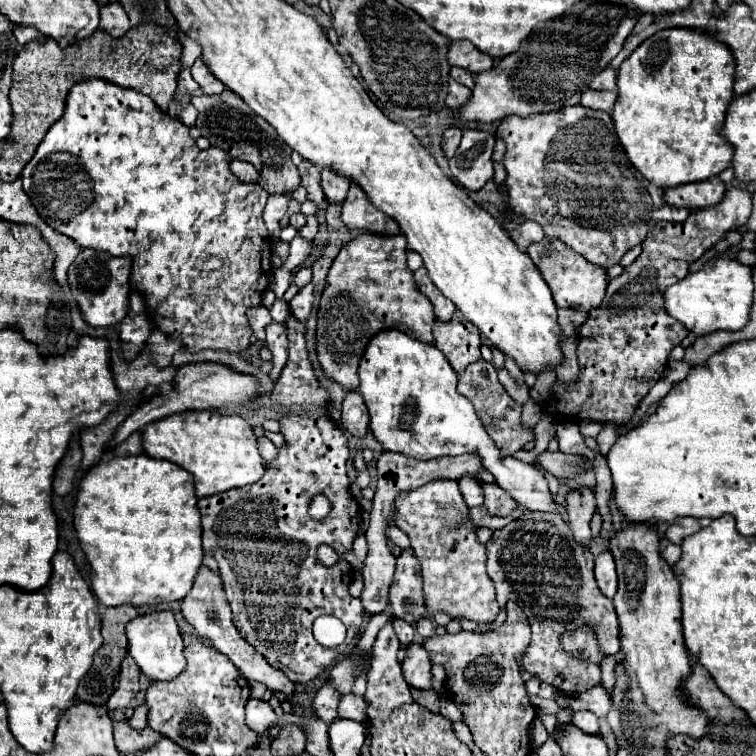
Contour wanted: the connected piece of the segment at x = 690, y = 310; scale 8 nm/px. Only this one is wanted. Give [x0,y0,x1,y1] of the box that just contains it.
[664,255,752,338]

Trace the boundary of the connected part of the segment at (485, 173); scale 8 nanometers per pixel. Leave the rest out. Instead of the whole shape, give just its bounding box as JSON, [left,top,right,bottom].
[448,130,494,192]

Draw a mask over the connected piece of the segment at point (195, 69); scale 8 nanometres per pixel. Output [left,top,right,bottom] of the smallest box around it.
[192,58,226,94]

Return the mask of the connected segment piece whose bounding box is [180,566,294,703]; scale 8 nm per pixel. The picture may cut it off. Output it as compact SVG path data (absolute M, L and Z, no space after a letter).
M200 566L198 570L198 576L194 580L194 586L192 590L188 592L188 596L182 600L182 616L198 630L200 636L208 638L222 654L226 654L234 666L240 670L240 674L246 678L246 680L256 680L256 682L262 682L268 686L268 690L272 692L282 692L286 694L286 700L290 703L292 700L292 694L294 694L294 682L290 682L280 670L272 668L262 654L256 652L254 646L250 646L248 642L240 640L240 634L236 630L236 626L232 624L232 614L230 614L230 604L226 600L226 594L224 594L224 586L222 586L222 578L212 572L208 566Z

